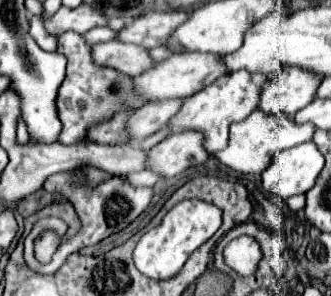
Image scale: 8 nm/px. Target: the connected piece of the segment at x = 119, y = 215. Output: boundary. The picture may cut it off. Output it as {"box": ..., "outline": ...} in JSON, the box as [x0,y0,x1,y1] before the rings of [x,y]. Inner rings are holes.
{"box":[24,174,153,274],"outline":[[[53,174],[51,178],[47,178],[47,182],[43,184],[43,188],[47,192],[59,192],[63,194],[69,202],[73,202],[77,214],[79,214],[79,220],[81,220],[81,230],[77,232],[77,236],[69,238],[69,240],[63,240],[59,244],[59,248],[55,250],[53,258],[49,264],[41,264],[37,258],[34,256],[34,239],[36,239],[44,230],[53,230],[59,238],[65,236],[67,232],[67,224],[59,218],[41,218],[39,222],[36,222],[33,226],[31,232],[24,240],[24,259],[35,272],[41,272],[41,274],[53,274],[53,270],[59,270],[61,264],[67,260],[67,256],[71,252],[79,252],[81,248],[85,246],[91,246],[91,244],[97,244],[101,242],[103,238],[111,236],[113,232],[125,228],[133,218],[137,218],[137,214],[141,210],[145,210],[145,206],[149,206],[151,202],[151,196],[153,196],[153,190],[151,188],[133,188],[129,186],[125,180],[121,178],[111,178],[103,184],[99,184],[97,188],[79,188],[79,186],[71,186],[69,184],[69,178],[67,174]],[[139,206],[139,208],[137,208]]]}

